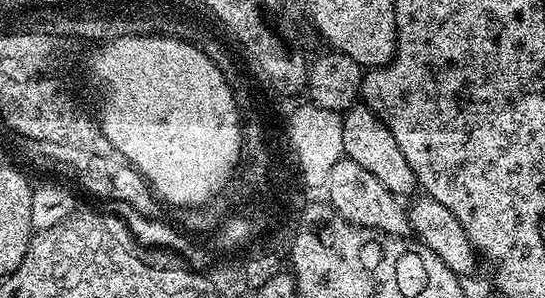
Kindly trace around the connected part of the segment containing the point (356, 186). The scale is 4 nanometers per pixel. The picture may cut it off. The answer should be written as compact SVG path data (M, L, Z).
M345 155L337 163L333 163L333 171L325 182L327 188L326 200L331 208L336 209L349 224L356 225L362 229L373 229L383 235L394 235L407 237L412 232L411 220L407 218L407 209L402 205L400 198L372 175L365 171L361 163L351 161Z

